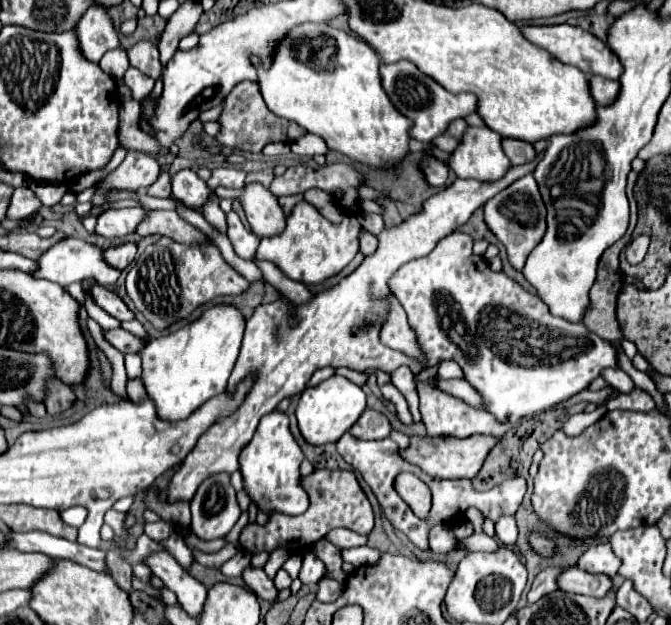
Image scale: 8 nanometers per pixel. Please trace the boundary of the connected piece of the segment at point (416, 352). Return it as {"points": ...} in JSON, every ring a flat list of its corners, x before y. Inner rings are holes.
{"points":[[387,295,387,303,389,303,389,313,385,315,385,321,381,323,381,331,379,331,381,343,391,349,399,349,407,353,409,357,415,357,425,365,425,357,419,345,415,343,415,333,411,331,411,327,407,327,407,315,401,303,393,295]]}

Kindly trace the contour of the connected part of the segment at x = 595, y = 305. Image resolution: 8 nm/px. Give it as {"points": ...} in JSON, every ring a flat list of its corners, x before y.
{"points":[[631,171,631,173,629,173,629,179,627,179,627,195,629,195,631,207,633,207,633,217,631,217,629,229,627,229,627,233,623,235,623,239,619,239,615,245,611,245,611,247,601,255,599,267,597,267,597,279,595,279,591,291,589,291,589,301,591,301,591,305,589,305,589,309,585,311,585,319,583,319,583,323,587,325,587,329,595,331,597,335,603,335,603,339,615,339,615,341,621,339,621,335,619,335,619,323,617,323,617,319,615,319,615,303,617,303,617,295,619,295,619,291,621,291,621,287,623,287,623,273,621,273,621,269,619,269,619,253,621,253,621,249,629,243,631,233,633,233,633,227,635,227,635,201,633,201,633,193,631,193,631,191,633,191,633,185,635,185,635,179,637,179,637,173]]}

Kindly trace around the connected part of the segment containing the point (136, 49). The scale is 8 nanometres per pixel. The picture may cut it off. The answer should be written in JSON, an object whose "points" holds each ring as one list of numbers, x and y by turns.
{"points":[[139,41,135,43,131,49,127,49,127,55,129,55,129,65,139,69,141,73,149,75,151,79,159,79,161,75,161,61,159,61,159,49,153,41]]}

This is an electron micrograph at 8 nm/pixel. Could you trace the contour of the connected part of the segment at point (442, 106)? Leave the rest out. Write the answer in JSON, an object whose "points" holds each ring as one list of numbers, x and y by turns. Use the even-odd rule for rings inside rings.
{"points":[[399,59,397,63,389,63,389,65,381,65,381,79,385,83,385,93,389,95,391,103,407,117,413,121,413,127,409,129,411,137,423,143,429,143,435,135,443,133,443,127,447,127,447,123,451,119,457,117,465,117,469,113,475,113,475,95,471,93,449,93,445,91,439,83,435,83,433,79,429,79,427,75,423,75,411,61,407,59]]}

